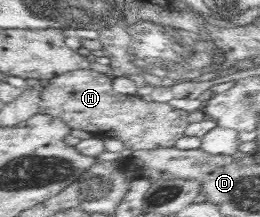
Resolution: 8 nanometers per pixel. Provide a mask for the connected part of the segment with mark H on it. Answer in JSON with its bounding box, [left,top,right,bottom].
[38,69,189,151]

